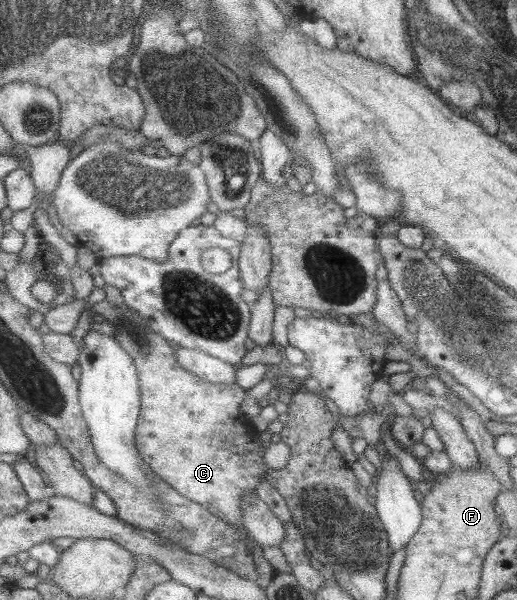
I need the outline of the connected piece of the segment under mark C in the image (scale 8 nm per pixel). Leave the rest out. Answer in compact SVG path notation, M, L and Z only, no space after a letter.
M102 300L94 304L94 311L105 318L104 324L110 323L115 328L115 337L125 347L126 352L134 358L137 371L141 379L141 401L142 401L142 412L141 421L138 425L137 430L137 446L138 450L142 454L143 460L147 462L150 467L152 465L152 471L156 471L157 475L160 475L164 481L168 481L170 485L177 489L180 494L184 494L190 501L197 502L200 506L204 506L205 509L209 510L209 513L214 514L216 517L224 519L229 522L230 525L234 525L236 529L245 529L242 525L242 499L247 494L255 493L256 485L258 481L267 477L269 470L266 464L263 462L263 453L265 451L264 446L260 444L260 439L257 431L251 427L251 423L248 418L245 418L240 411L240 403L242 403L242 397L245 393L238 385L221 385L213 384L208 381L203 381L200 377L195 377L192 373L189 373L183 366L178 362L176 345L174 345L168 338L165 338L160 333L154 332L154 328L144 321L144 316L140 316L140 312L134 308L123 306L116 306L110 303L110 301Z

